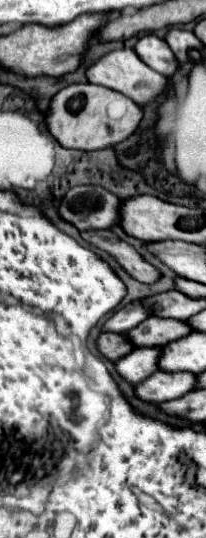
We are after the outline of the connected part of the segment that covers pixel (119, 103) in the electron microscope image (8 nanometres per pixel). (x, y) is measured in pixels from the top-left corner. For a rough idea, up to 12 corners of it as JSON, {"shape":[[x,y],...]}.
{"shape":[[85,82],[51,98],[63,148],[101,150],[137,130],[141,108]]}

